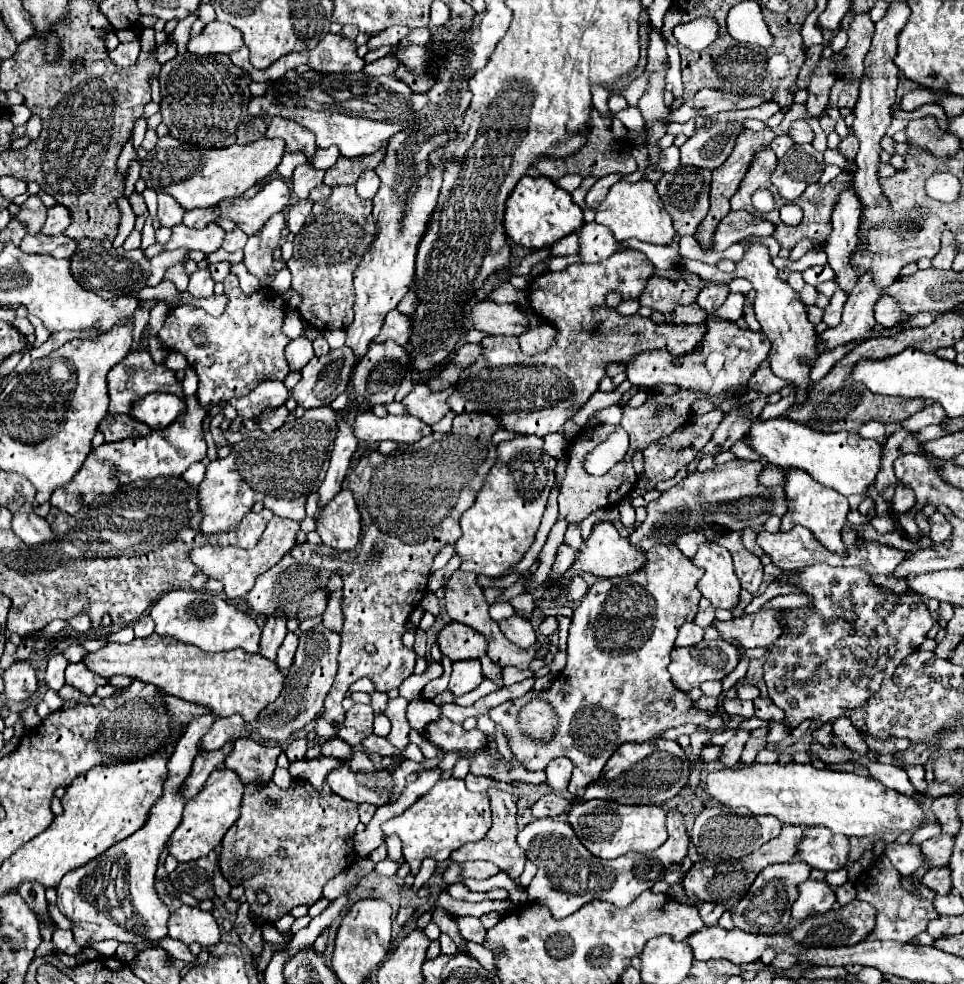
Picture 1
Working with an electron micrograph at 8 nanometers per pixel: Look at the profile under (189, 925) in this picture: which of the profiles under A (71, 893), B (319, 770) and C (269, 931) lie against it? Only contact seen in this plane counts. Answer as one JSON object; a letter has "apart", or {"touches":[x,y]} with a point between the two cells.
{"A":{"touches":[167,923]},"B":"apart","C":"apart"}

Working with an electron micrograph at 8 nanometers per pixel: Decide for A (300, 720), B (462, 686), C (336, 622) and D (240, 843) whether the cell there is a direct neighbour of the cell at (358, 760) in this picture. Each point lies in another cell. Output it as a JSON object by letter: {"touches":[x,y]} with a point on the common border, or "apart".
{"A":"apart","B":"apart","C":"apart","D":{"touches":[338,795]}}

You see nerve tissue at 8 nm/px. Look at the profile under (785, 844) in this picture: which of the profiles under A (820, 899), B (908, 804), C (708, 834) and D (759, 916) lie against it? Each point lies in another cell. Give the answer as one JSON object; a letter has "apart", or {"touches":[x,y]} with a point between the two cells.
{"A":"apart","B":{"touches":[794,824]},"C":{"touches":[769,840]},"D":{"touches":[776,863]}}

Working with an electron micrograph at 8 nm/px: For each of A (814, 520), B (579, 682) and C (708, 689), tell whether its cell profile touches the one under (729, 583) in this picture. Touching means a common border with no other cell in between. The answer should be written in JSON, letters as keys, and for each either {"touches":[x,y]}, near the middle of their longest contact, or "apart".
{"A":"apart","B":{"touches":[702,576]},"C":"apart"}

